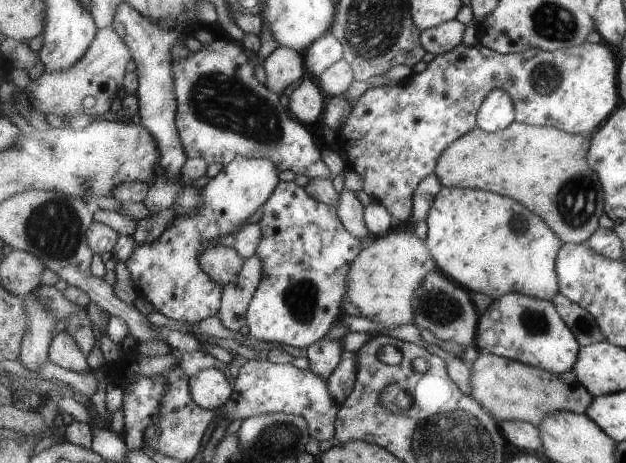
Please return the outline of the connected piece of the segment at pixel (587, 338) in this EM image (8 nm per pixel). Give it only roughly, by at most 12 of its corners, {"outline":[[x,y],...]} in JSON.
{"outline":[[561,292],[551,301],[582,347],[607,340],[596,317]]}

